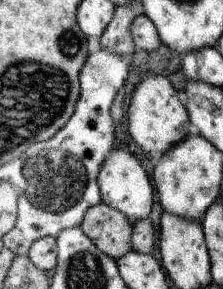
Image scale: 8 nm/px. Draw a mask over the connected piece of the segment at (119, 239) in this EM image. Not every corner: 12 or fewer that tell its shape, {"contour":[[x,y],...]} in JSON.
{"contour":[[105,203],[81,228],[115,261],[131,252],[131,224]]}

